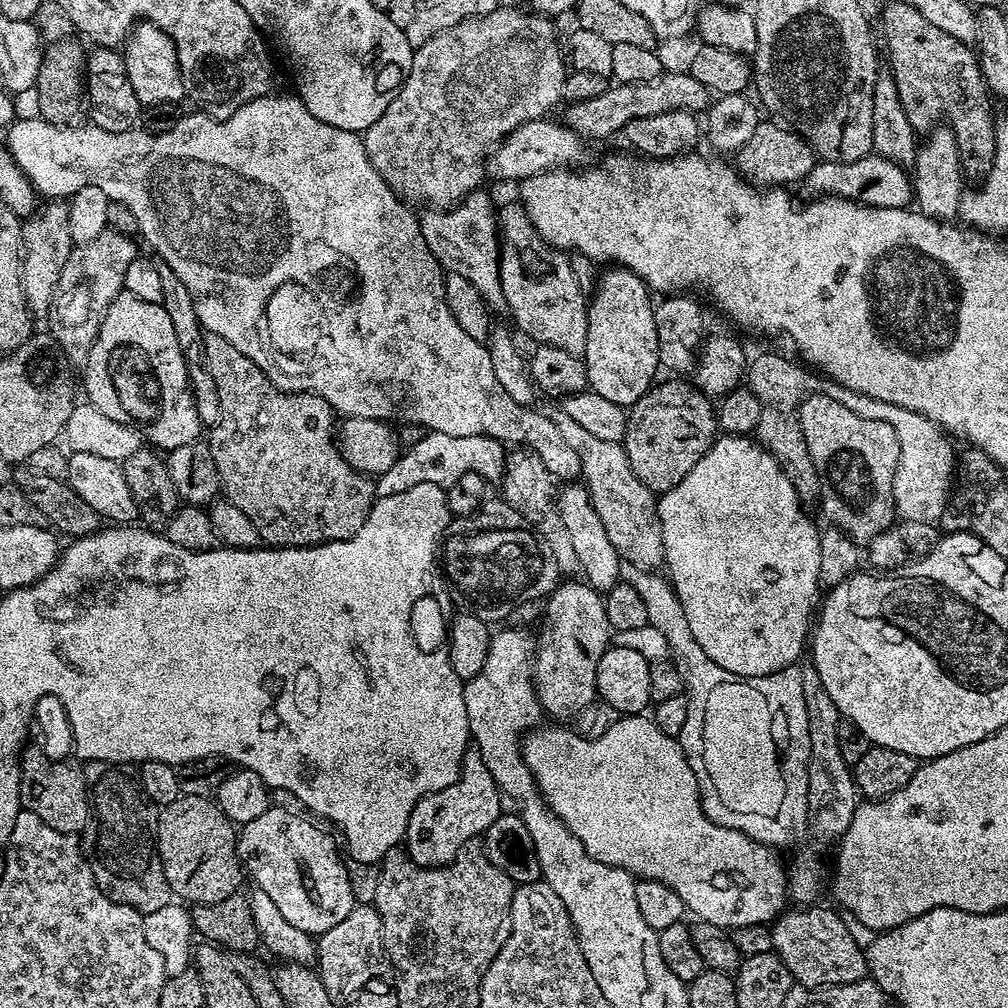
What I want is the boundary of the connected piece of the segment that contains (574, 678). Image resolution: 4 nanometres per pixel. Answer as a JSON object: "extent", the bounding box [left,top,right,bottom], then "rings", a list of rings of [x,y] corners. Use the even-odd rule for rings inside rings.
{"extent":[532,582,613,722],"rings":[[[561,582],[556,585],[552,595],[547,597],[548,629],[544,637],[539,637],[538,647],[532,661],[532,682],[536,685],[536,696],[540,700],[541,709],[548,712],[553,721],[572,722],[586,706],[597,703],[598,693],[596,679],[598,678],[598,662],[602,654],[610,646],[613,628],[606,616],[605,597],[595,592],[590,585],[577,582]]]}

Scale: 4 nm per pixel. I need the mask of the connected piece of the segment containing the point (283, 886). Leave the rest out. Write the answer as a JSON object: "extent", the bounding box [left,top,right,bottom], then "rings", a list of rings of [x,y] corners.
{"extent":[236,806,357,938],"rings":[[[269,806],[269,808],[268,808],[268,809],[267,809],[267,810],[265,810],[265,812],[263,812],[263,813],[262,813],[262,814],[258,814],[258,818],[254,818],[254,822],[246,822],[246,823],[245,823],[245,824],[243,824],[243,825],[242,825],[242,827],[241,827],[241,828],[240,828],[240,829],[239,829],[239,832],[238,832],[238,835],[237,835],[237,837],[236,837],[236,853],[237,853],[237,854],[239,854],[239,856],[240,856],[240,862],[241,862],[241,865],[243,865],[243,867],[244,867],[244,868],[245,868],[245,869],[246,869],[246,872],[247,872],[247,875],[248,875],[248,872],[249,872],[249,874],[250,874],[250,875],[252,875],[252,876],[253,876],[253,878],[254,878],[254,879],[256,879],[256,881],[254,881],[254,884],[255,884],[255,887],[257,887],[257,888],[261,888],[261,889],[262,889],[262,890],[263,890],[263,891],[264,891],[264,892],[265,892],[265,893],[266,893],[266,894],[270,894],[270,899],[271,899],[271,900],[273,900],[273,902],[274,902],[274,906],[278,906],[278,911],[279,911],[279,912],[280,912],[280,913],[282,913],[282,918],[286,918],[286,922],[290,922],[290,926],[298,926],[298,930],[306,930],[306,931],[307,931],[307,932],[308,932],[308,934],[309,934],[309,936],[311,936],[311,937],[313,937],[313,938],[318,938],[318,937],[320,937],[320,936],[321,936],[321,934],[323,934],[323,933],[324,933],[324,932],[325,932],[325,931],[326,931],[326,930],[330,930],[330,926],[338,926],[338,922],[342,922],[342,918],[346,918],[346,914],[350,914],[350,910],[351,910],[351,909],[352,909],[352,908],[355,908],[355,907],[356,907],[356,905],[357,905],[357,902],[356,902],[356,900],[355,900],[355,898],[354,898],[354,894],[352,894],[352,893],[351,893],[351,886],[350,886],[350,878],[349,878],[349,877],[348,877],[348,876],[347,876],[347,863],[346,863],[346,860],[345,860],[345,857],[344,857],[344,856],[343,856],[343,855],[342,855],[342,852],[341,852],[341,856],[342,856],[342,857],[340,857],[340,852],[339,852],[339,850],[338,850],[338,849],[336,849],[336,844],[335,844],[335,842],[334,842],[334,841],[332,841],[332,840],[331,840],[331,838],[330,838],[330,837],[328,837],[328,836],[327,836],[327,834],[326,834],[326,833],[324,833],[324,832],[323,832],[323,830],[322,830],[322,829],[320,829],[320,828],[319,828],[319,826],[320,826],[320,827],[321,827],[321,825],[320,825],[320,824],[319,824],[319,823],[316,823],[316,822],[313,822],[313,821],[312,821],[312,820],[311,820],[311,819],[309,819],[309,817],[308,817],[308,816],[307,816],[307,815],[304,815],[304,816],[299,816],[299,814],[298,814],[298,813],[296,813],[296,812],[287,812],[287,810],[286,810],[286,809],[284,809],[284,808],[276,808],[276,806]]]}

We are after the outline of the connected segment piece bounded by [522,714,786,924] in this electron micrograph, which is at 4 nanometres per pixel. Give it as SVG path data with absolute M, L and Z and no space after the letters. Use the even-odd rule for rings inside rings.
M644 714L621 715L620 720L614 722L614 726L610 726L610 730L606 730L606 734L602 734L596 740L585 740L584 737L577 736L571 727L561 726L556 722L546 724L531 729L525 735L522 741L524 761L528 769L532 771L532 777L536 780L536 788L544 797L548 808L567 826L570 834L574 834L574 838L578 838L578 842L582 842L582 846L586 850L586 854L590 854L590 858L603 864L625 868L626 871L632 873L633 877L640 880L656 880L658 883L664 883L670 890L674 890L675 894L678 894L689 913L693 912L696 918L711 924L715 920L752 920L756 924L768 924L781 915L782 909L785 907L785 905L783 906L784 900L786 901L785 865L780 865L780 860L776 857L779 855L767 844L759 844L757 840L751 840L746 834L739 832L737 828L727 828L716 824L706 808L704 812L703 806L700 805L702 797L696 775L677 737L662 734L662 730L658 730L656 723Z

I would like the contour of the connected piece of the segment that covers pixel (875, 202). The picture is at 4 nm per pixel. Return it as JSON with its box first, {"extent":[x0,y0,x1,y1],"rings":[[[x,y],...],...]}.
{"extent":[802,154,914,208],"rings":[[[875,154],[849,164],[818,162],[808,171],[802,184],[816,192],[812,194],[839,196],[842,200],[854,200],[857,204],[869,204],[872,208],[908,208],[914,200],[913,181],[909,173],[893,160]]]}

